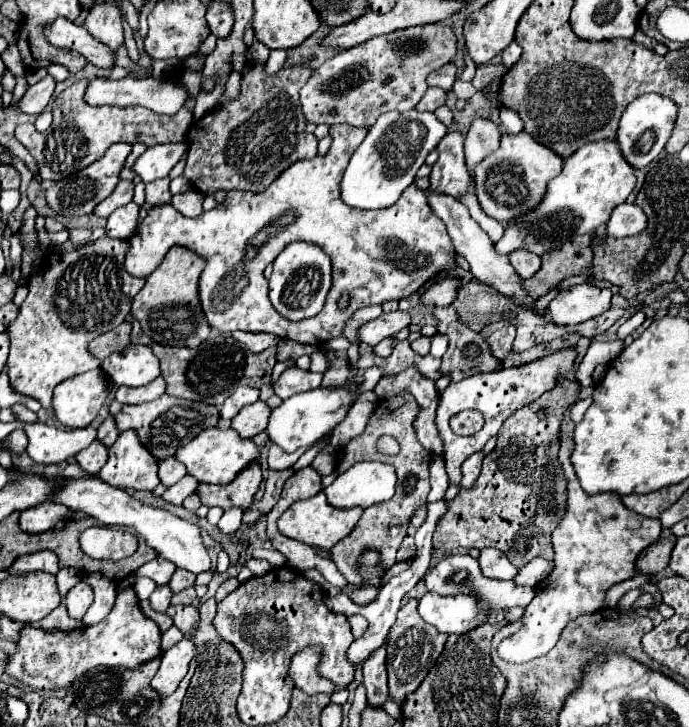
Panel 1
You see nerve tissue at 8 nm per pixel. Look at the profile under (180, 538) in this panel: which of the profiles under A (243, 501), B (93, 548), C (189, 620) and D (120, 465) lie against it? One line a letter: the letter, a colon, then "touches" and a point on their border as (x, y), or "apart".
A: apart
B: touches (131, 530)
C: apart
D: touches (109, 483)

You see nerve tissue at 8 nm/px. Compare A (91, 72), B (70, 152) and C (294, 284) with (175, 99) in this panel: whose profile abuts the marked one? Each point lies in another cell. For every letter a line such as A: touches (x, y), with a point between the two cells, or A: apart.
A: touches (99, 76)
B: touches (126, 106)
C: apart

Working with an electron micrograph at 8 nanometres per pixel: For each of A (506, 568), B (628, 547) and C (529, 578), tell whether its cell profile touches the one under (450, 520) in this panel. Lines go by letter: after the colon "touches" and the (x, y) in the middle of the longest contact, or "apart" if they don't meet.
A: touches (503, 554)
B: touches (566, 494)
C: touches (534, 558)

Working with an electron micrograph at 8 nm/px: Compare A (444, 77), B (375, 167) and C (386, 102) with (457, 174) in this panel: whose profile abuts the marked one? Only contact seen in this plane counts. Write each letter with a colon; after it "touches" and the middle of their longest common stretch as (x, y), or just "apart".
A: apart
B: touches (441, 139)
C: apart

